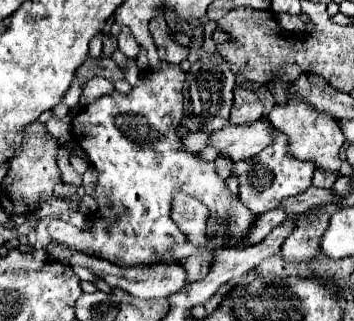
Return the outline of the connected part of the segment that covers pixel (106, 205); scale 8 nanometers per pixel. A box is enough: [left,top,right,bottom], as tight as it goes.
[48,61,258,267]

